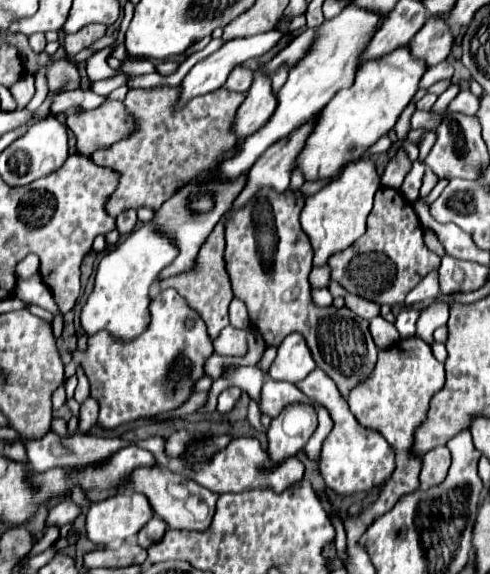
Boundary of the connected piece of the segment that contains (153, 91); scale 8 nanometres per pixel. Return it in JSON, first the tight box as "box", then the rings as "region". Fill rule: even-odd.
{"box":[91,86,245,216],"region":[[[179,86],[129,90],[125,106],[137,118],[137,132],[131,138],[113,144],[113,148],[99,150],[91,156],[97,166],[111,168],[119,174],[117,188],[105,202],[105,212],[109,216],[119,216],[127,208],[161,208],[161,204],[173,194],[175,188],[197,176],[223,150],[235,144],[237,138],[233,122],[245,96],[245,92],[239,94],[219,88],[209,94],[195,96],[183,108],[177,108]]]}

